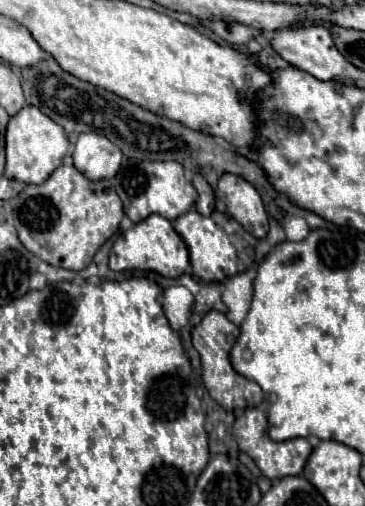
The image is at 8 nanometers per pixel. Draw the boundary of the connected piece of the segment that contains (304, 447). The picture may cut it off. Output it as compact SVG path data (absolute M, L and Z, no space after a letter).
M245 408L243 416L239 416L233 424L233 436L239 444L239 448L253 458L253 462L259 466L259 470L267 478L283 478L283 476L295 476L303 472L303 466L311 454L311 444L305 438L293 438L285 442L275 442L268 435L268 420L263 410L259 408Z

